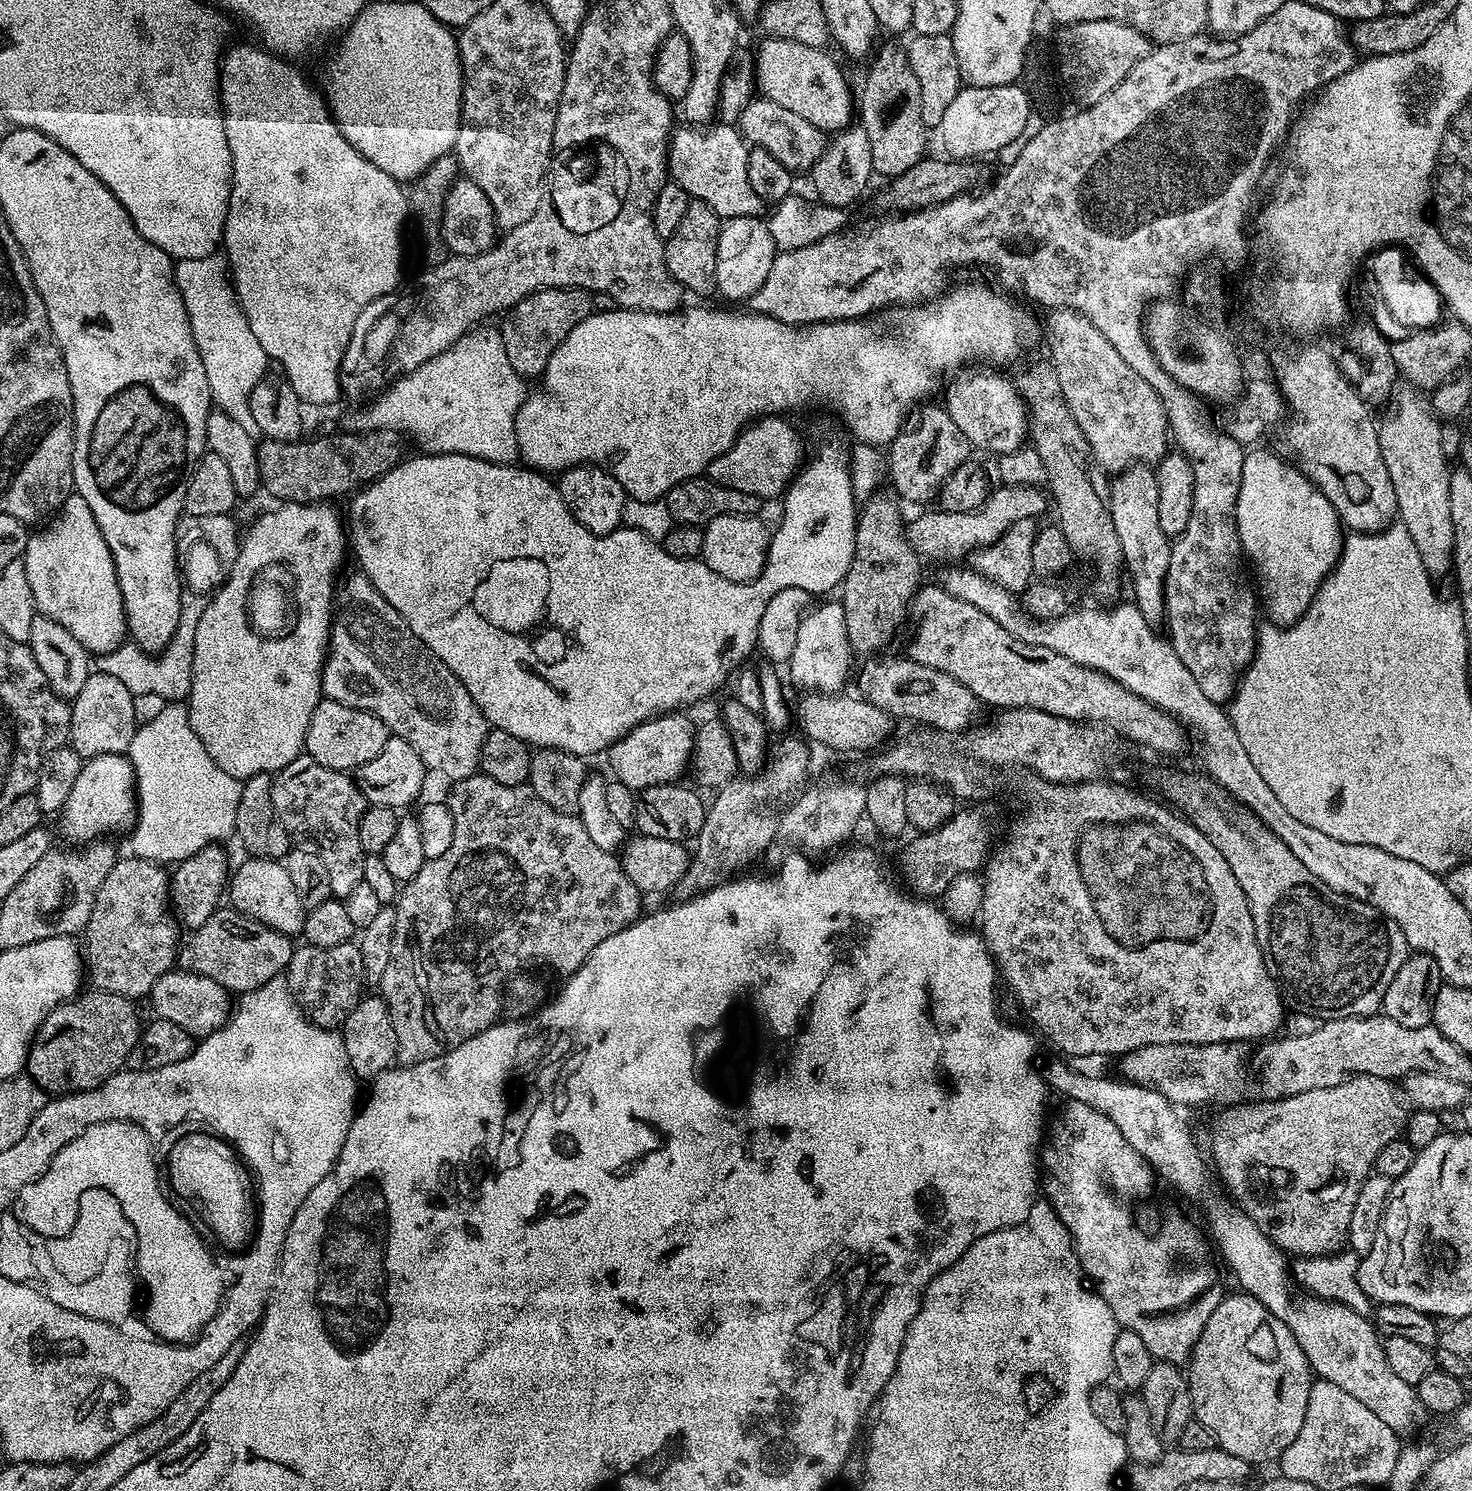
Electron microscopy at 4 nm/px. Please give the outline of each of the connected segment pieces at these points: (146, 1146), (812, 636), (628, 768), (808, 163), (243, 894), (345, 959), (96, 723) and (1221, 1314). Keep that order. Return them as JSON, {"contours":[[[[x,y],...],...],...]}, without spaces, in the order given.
{"contours":[[[[107,1120],[101,1124],[95,1124],[87,1128],[82,1134],[78,1134],[78,1138],[74,1138],[66,1146],[62,1146],[62,1150],[58,1150],[58,1154],[50,1162],[50,1166],[37,1180],[29,1180],[28,1185],[20,1190],[20,1196],[11,1206],[20,1223],[25,1224],[30,1232],[44,1236],[48,1240],[63,1240],[65,1236],[72,1233],[72,1227],[76,1224],[76,1217],[80,1210],[80,1196],[86,1194],[86,1190],[91,1188],[101,1188],[110,1194],[114,1194],[114,1198],[118,1198],[118,1202],[122,1206],[122,1210],[126,1214],[126,1218],[130,1218],[130,1226],[134,1226],[134,1234],[136,1235],[136,1271],[139,1279],[148,1287],[148,1305],[144,1308],[144,1316],[148,1319],[148,1328],[153,1337],[159,1338],[165,1342],[188,1342],[193,1339],[204,1327],[210,1322],[210,1318],[214,1318],[214,1314],[220,1308],[220,1303],[224,1300],[226,1291],[226,1279],[224,1280],[224,1272],[220,1269],[218,1261],[212,1257],[213,1249],[206,1243],[204,1237],[198,1229],[188,1221],[179,1208],[172,1205],[171,1199],[166,1195],[166,1189],[162,1183],[162,1173],[158,1167],[158,1156],[154,1151],[154,1144],[148,1141],[149,1133],[145,1131],[139,1124],[131,1124],[129,1120]]],[[[839,599],[828,600],[825,604],[818,605],[817,608],[816,605],[809,607],[808,611],[801,616],[800,625],[798,626],[798,638],[794,638],[794,654],[786,661],[786,668],[788,668],[793,682],[800,687],[800,690],[839,693],[843,689],[840,687],[847,680],[850,680],[848,666],[852,656],[854,657],[854,649],[846,634],[843,603]]],[[[683,711],[664,712],[661,716],[653,716],[651,720],[644,720],[634,730],[630,730],[618,742],[614,742],[606,753],[608,764],[612,767],[611,775],[617,780],[621,780],[627,788],[639,790],[649,788],[655,784],[671,784],[679,781],[680,776],[690,768],[692,759],[692,742],[696,734],[697,725],[692,724],[692,720]]],[[[767,98],[749,100],[746,110],[740,115],[738,128],[749,145],[770,150],[770,154],[774,154],[774,158],[778,158],[778,162],[793,174],[811,173],[826,147],[825,133],[818,126],[806,122],[802,114],[794,114],[794,110],[786,110],[786,106],[778,106],[778,102]]],[[[244,858],[237,868],[235,865],[226,892],[230,897],[231,907],[243,912],[245,916],[283,932],[286,936],[296,938],[303,933],[306,909],[281,861]]],[[[349,942],[323,948],[320,945],[305,943],[303,947],[297,947],[293,951],[292,960],[288,963],[286,969],[288,985],[292,989],[293,996],[300,1001],[300,1006],[304,1009],[309,1020],[320,1024],[323,1028],[339,1029],[346,1022],[346,1018],[350,1018],[350,1010],[354,1010],[354,1006],[362,999],[360,983],[365,983],[366,977],[360,945],[356,942]]],[[[98,670],[89,671],[82,690],[71,700],[72,735],[70,746],[82,758],[101,756],[102,754],[127,753],[130,742],[138,727],[136,720],[137,697],[132,695],[118,678],[111,674],[102,674]]],[[[1243,1290],[1237,1291],[1237,1293],[1237,1296],[1225,1295],[1214,1310],[1214,1314],[1210,1314],[1210,1322],[1206,1322],[1198,1342],[1192,1348],[1192,1359],[1186,1365],[1186,1375],[1188,1389],[1192,1395],[1192,1415],[1195,1420],[1202,1426],[1206,1426],[1206,1430],[1210,1430],[1210,1434],[1214,1434],[1217,1445],[1222,1450],[1234,1454],[1234,1458],[1242,1458],[1250,1466],[1256,1466],[1256,1464],[1268,1464],[1271,1460],[1272,1463],[1279,1461],[1286,1446],[1290,1446],[1290,1442],[1294,1442],[1294,1438],[1298,1438],[1298,1430],[1302,1430],[1302,1418],[1306,1418],[1306,1402],[1310,1402],[1314,1373],[1312,1367],[1308,1365],[1306,1354],[1302,1354],[1302,1346],[1298,1346],[1294,1334],[1290,1334],[1290,1330],[1285,1324],[1278,1318],[1274,1318],[1274,1314],[1270,1314],[1270,1310],[1266,1306],[1262,1306],[1262,1302],[1258,1302],[1258,1298],[1249,1296]]]]}

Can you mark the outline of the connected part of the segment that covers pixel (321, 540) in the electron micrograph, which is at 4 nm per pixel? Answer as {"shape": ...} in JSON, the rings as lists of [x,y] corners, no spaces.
{"shape":[[[287,502],[276,506],[273,512],[264,512],[252,524],[252,529],[243,537],[240,552],[228,579],[216,589],[214,595],[205,603],[202,618],[198,618],[198,630],[194,634],[194,674],[192,675],[192,689],[186,701],[190,726],[198,738],[204,740],[206,750],[226,774],[241,782],[248,780],[254,774],[266,772],[275,774],[281,772],[290,762],[294,762],[304,752],[306,730],[310,726],[310,714],[319,706],[322,699],[320,679],[324,673],[324,658],[328,654],[328,634],[332,626],[334,615],[334,597],[338,591],[336,575],[344,564],[344,551],[350,548],[350,540],[346,535],[342,516],[332,509],[328,502],[319,504],[289,504]]]}

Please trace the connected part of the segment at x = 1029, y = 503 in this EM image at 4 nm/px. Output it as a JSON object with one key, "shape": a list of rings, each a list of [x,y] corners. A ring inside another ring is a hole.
{"shape":[[[1010,484],[1007,486],[993,487],[989,491],[986,502],[977,512],[963,512],[954,514],[953,512],[924,512],[916,521],[909,523],[906,528],[908,543],[912,549],[921,557],[929,556],[932,560],[948,560],[944,562],[960,562],[978,548],[985,548],[992,544],[1014,522],[1027,520],[1029,518],[1040,518],[1044,511],[1049,511],[1050,496],[1043,487],[1034,484]]]}

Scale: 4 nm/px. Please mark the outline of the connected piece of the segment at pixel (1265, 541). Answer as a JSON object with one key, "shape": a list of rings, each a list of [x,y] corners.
{"shape":[[[1253,447],[1244,453],[1244,461],[1242,462],[1242,486],[1238,490],[1238,506],[1236,507],[1236,525],[1238,526],[1238,538],[1240,539],[1240,547],[1243,555],[1246,557],[1249,565],[1252,563],[1256,567],[1256,576],[1260,579],[1260,588],[1258,584],[1258,600],[1262,605],[1263,615],[1265,612],[1268,615],[1265,617],[1271,623],[1287,626],[1289,624],[1295,624],[1296,619],[1312,605],[1312,600],[1316,597],[1316,592],[1320,588],[1321,582],[1336,567],[1336,562],[1340,559],[1340,550],[1342,547],[1342,525],[1340,516],[1334,510],[1330,498],[1326,498],[1326,494],[1322,494],[1322,490],[1318,490],[1318,486],[1314,486],[1314,482],[1307,480],[1300,473],[1300,469],[1296,467],[1295,463],[1283,460],[1281,456],[1277,456],[1275,452],[1269,450],[1267,447],[1264,447],[1265,449],[1260,447]]]}

